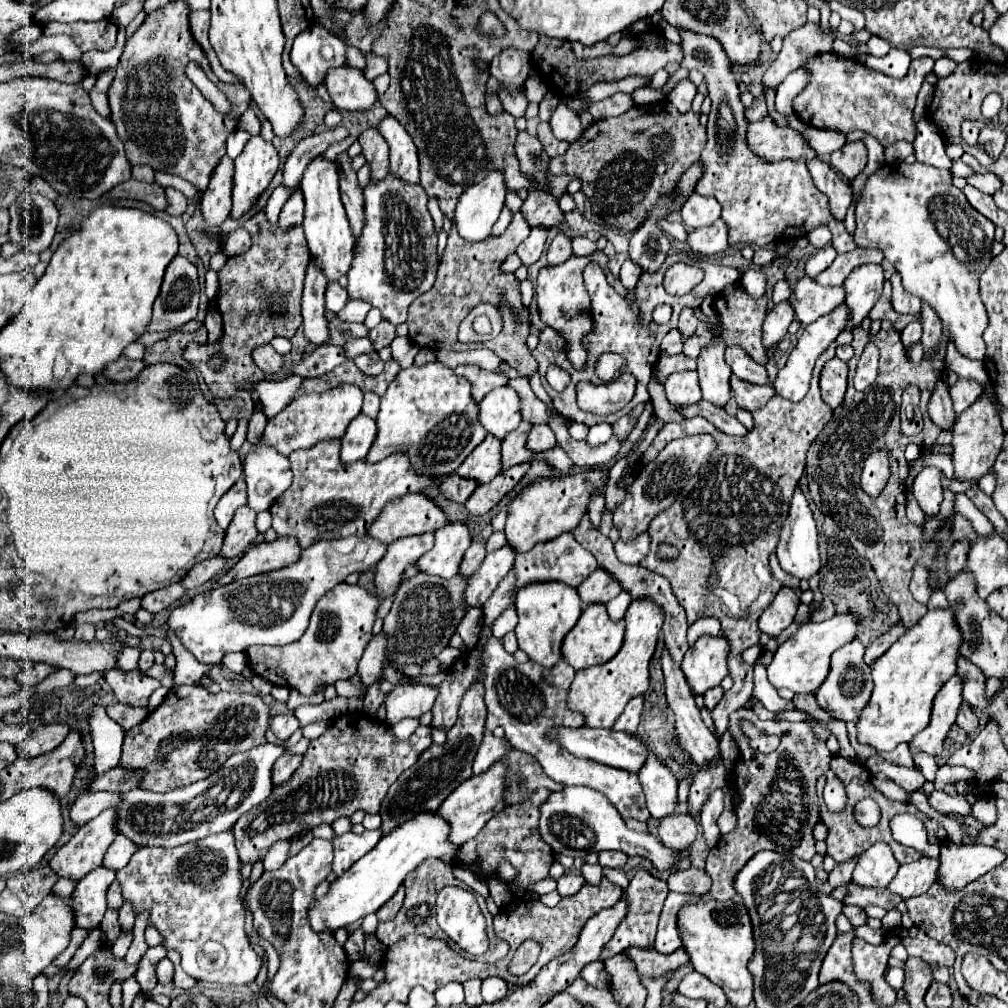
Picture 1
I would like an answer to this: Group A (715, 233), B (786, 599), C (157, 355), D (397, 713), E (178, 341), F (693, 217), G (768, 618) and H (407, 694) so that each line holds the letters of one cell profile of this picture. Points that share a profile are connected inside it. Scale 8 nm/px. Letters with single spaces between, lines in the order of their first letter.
A
B G
C E
D H
F

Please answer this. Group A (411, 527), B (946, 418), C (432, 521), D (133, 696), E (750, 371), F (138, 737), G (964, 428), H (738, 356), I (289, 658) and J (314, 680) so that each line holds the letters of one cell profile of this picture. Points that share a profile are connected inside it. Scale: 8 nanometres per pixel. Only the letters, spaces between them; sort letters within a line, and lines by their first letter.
A C
B
D
E H
F
G
I J

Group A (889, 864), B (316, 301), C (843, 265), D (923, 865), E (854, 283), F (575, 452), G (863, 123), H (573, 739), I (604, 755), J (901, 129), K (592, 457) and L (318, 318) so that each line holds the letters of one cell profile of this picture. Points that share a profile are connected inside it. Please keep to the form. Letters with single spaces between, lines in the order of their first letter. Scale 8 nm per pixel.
A
B L
C
D
E
F K
G J
H I

